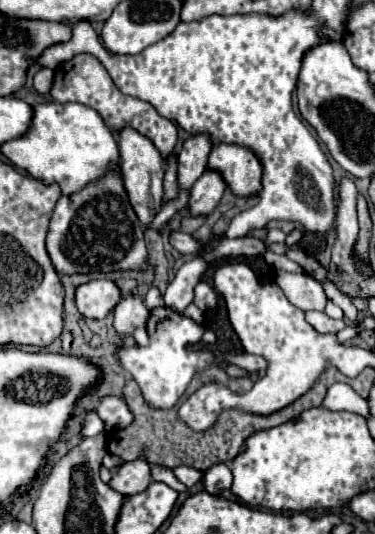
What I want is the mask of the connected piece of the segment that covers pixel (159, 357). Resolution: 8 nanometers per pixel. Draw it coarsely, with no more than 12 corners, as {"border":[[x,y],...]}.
{"border":[[150,310],[148,346],[118,346],[122,368],[154,408],[172,408],[192,378],[222,362],[266,370],[252,354],[214,354],[204,326]]}

